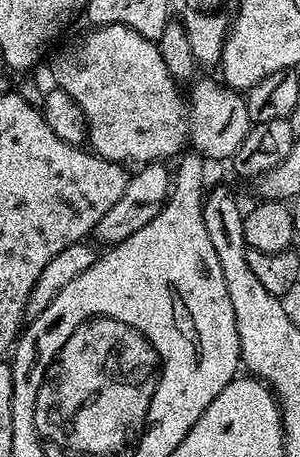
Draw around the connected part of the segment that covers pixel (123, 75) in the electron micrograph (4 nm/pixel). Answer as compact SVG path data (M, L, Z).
M97 25L89 28L89 33L81 35L77 41L72 41L69 45L64 45L56 53L56 58L52 61L52 77L55 84L62 91L66 91L66 95L70 95L70 99L74 99L74 103L78 103L78 107L82 107L82 115L88 124L90 134L90 149L98 157L104 157L108 161L119 161L121 163L129 163L128 161L136 161L135 163L160 163L164 157L175 158L177 155L183 154L185 150L191 146L195 152L199 153L205 159L220 161L223 157L231 158L238 151L238 147L246 139L249 129L252 128L254 122L248 114L247 100L237 90L228 88L227 85L216 81L200 81L192 89L192 98L189 99L188 105L184 102L184 97L180 94L181 86L170 75L170 71L166 71L166 63L162 61L160 54L160 46L157 42L146 39L142 35L138 35L138 31L134 31L125 25Z

